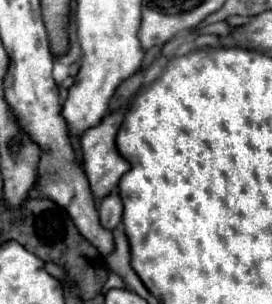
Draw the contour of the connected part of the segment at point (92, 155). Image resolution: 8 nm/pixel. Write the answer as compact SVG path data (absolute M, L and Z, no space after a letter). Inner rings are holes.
M118 111L118 113L112 113L112 115L106 115L96 127L84 131L80 135L80 149L82 149L82 161L84 161L84 171L86 171L86 177L90 181L90 191L96 199L102 199L106 197L120 181L120 177L130 169L128 161L124 157L116 157L116 145L114 145L114 139L116 139L116 131L120 127L124 119L124 111Z

